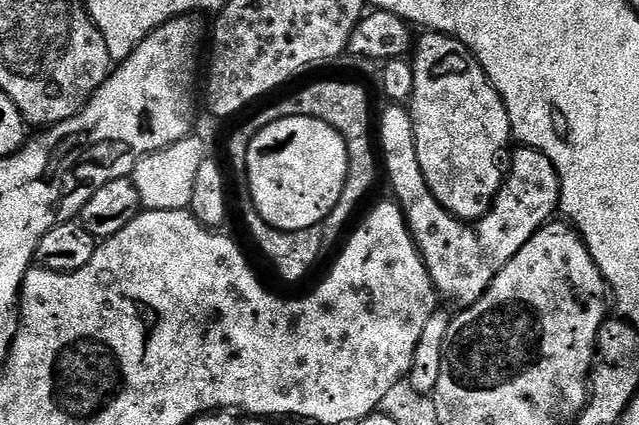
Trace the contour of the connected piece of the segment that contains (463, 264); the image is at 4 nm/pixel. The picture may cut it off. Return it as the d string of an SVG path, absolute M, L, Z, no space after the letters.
M391 102L386 106L388 108L377 116L377 148L381 153L382 171L383 168L387 171L387 180L391 183L392 194L395 195L392 196L394 203L398 204L403 212L407 229L411 231L411 238L427 267L427 274L436 293L442 299L444 296L451 304L459 304L460 309L473 306L481 298L481 294L489 290L493 278L501 274L509 258L513 258L513 254L517 254L517 250L521 250L521 246L525 246L525 242L529 242L529 238L533 238L533 234L537 234L537 230L554 217L551 216L554 212L560 211L557 170L553 162L545 158L545 154L532 148L516 147L510 153L509 167L506 169L503 185L499 187L495 201L491 203L491 209L477 221L458 220L452 212L443 209L441 202L437 202L437 198L433 198L425 182L425 174L421 174L421 162L417 162L417 146L410 111L402 103Z

